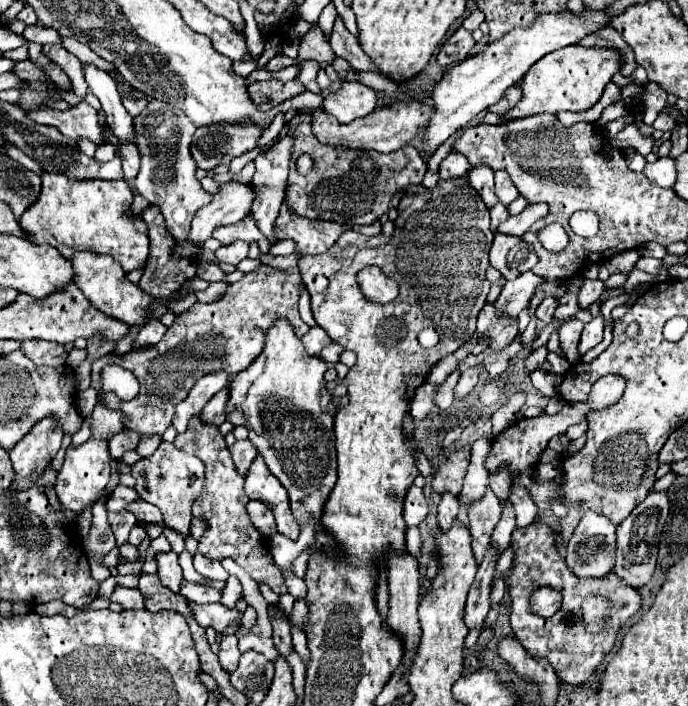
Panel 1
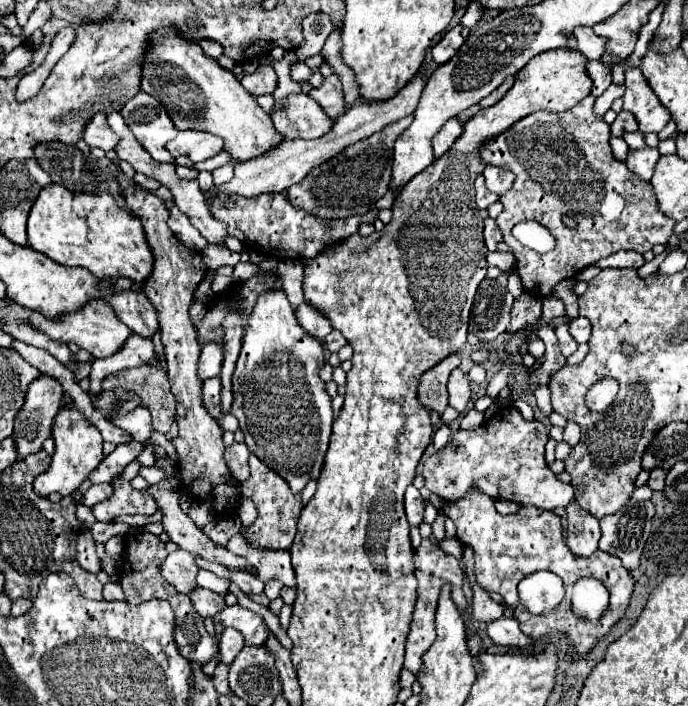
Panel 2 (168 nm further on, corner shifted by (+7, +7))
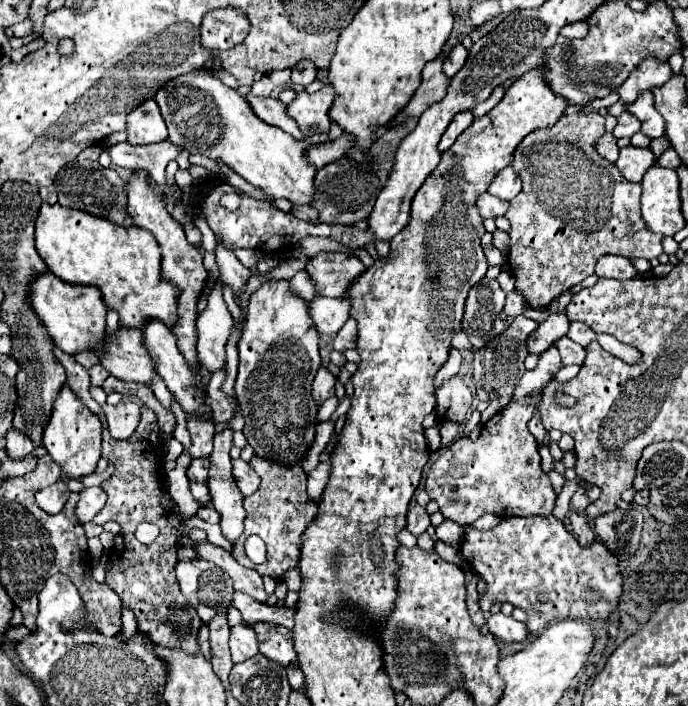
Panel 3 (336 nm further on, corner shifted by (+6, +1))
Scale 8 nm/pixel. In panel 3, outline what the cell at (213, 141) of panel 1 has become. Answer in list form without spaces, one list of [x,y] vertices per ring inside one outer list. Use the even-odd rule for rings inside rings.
[[[166,138],[162,142],[148,144],[148,146],[132,146],[128,142],[120,142],[120,144],[112,146],[108,152],[110,152],[112,162],[116,166],[130,168],[130,170],[136,170],[136,168],[148,170],[152,180],[156,180],[156,184],[164,190],[164,194],[173,203],[176,203],[181,199],[181,191],[169,188],[164,184],[164,180],[166,180],[166,166],[168,166],[168,162],[174,160],[180,150],[182,150],[180,146],[172,144]]]

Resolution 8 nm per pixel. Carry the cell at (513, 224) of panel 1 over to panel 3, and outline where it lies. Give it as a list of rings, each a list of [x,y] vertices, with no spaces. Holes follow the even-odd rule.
[[[488,232],[482,236],[482,250],[484,250],[486,262],[488,262],[490,266],[502,266],[502,264],[506,262],[504,254],[502,254],[498,248],[494,248],[494,244],[492,244],[492,234],[488,234]]]

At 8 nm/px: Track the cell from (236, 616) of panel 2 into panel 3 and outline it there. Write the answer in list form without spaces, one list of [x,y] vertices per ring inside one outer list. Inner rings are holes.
[[[260,622],[254,628],[260,642],[260,654],[284,666],[298,666],[296,650],[292,644],[292,630],[268,622]]]

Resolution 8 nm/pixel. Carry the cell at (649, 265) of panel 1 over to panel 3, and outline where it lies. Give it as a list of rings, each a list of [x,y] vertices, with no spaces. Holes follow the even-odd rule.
[[[602,256],[602,258],[596,262],[594,274],[596,274],[598,278],[628,280],[628,278],[634,278],[636,270],[634,270],[634,266],[630,264],[630,260],[624,258],[624,256]]]

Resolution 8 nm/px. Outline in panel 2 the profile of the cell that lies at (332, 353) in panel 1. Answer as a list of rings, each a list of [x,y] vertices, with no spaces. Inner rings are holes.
[[[333,330],[333,332],[323,340],[323,344],[325,344],[327,352],[329,352],[329,354],[333,354],[333,352],[337,352],[341,346],[345,346],[345,344],[347,344],[347,340],[343,338],[343,334],[341,334],[341,332]]]

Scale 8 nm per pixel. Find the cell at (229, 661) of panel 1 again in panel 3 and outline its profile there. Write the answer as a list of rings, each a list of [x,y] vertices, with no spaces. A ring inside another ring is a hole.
[[[240,622],[232,626],[230,630],[230,652],[232,652],[232,662],[244,662],[252,656],[258,654],[258,640],[256,632],[250,624]]]

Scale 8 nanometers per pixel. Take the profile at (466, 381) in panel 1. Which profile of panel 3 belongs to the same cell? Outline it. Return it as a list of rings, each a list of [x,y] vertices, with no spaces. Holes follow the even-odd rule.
[[[452,376],[436,388],[434,414],[438,416],[438,422],[464,422],[464,416],[470,406],[472,392],[460,376]]]

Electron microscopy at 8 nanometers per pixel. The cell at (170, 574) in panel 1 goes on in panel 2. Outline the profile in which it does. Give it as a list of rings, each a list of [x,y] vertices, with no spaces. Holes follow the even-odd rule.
[[[177,550],[177,552],[171,552],[165,562],[161,564],[161,576],[167,580],[167,582],[173,582],[175,590],[187,594],[193,586],[197,586],[195,582],[195,574],[197,574],[197,564],[195,560],[191,558],[191,554],[187,554],[185,550]]]

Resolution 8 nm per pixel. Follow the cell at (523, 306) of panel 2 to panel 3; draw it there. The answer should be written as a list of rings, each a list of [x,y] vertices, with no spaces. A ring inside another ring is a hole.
[[[514,290],[514,292],[510,292],[510,294],[506,296],[504,312],[506,312],[508,316],[518,316],[518,314],[522,314],[522,312],[526,312],[526,310],[528,310],[528,304],[526,304],[524,296],[520,296],[518,290]]]

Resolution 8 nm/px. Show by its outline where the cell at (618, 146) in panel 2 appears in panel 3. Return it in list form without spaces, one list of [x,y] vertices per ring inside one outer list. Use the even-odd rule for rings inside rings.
[[[606,132],[600,140],[596,140],[596,150],[600,152],[600,156],[604,156],[610,162],[616,162],[618,156],[618,146],[616,146],[616,138],[612,132]]]

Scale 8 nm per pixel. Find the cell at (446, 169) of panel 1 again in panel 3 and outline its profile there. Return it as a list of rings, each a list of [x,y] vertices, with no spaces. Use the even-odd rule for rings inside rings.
[[[464,110],[464,112],[456,114],[456,116],[452,118],[452,122],[450,122],[450,128],[442,134],[442,140],[440,140],[440,144],[438,144],[438,150],[440,150],[440,152],[448,150],[448,148],[454,144],[454,140],[472,124],[472,120],[474,120],[474,116],[472,116],[470,110]]]

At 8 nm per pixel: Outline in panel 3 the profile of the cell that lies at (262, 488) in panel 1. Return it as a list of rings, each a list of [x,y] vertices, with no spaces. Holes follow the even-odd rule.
[[[252,456],[250,466],[262,478],[260,488],[244,498],[246,518],[244,518],[244,534],[238,538],[232,556],[246,568],[256,570],[260,576],[270,576],[280,580],[290,568],[296,568],[300,562],[300,544],[306,526],[316,518],[318,506],[306,494],[306,474],[300,466],[282,466],[262,456]],[[250,534],[260,536],[266,542],[266,564],[252,564],[244,554],[244,542]]]

